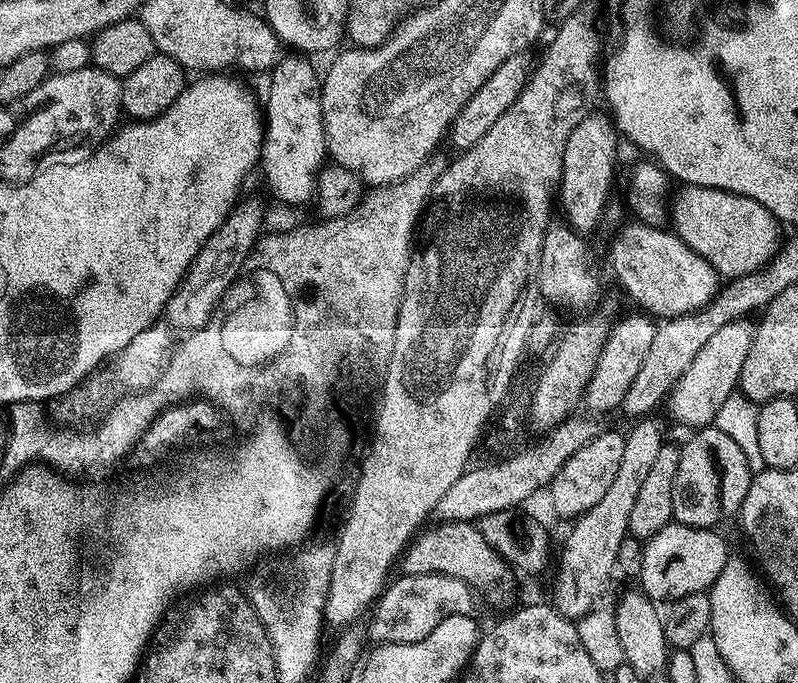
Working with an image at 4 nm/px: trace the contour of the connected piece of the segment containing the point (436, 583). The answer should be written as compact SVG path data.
M407 574L401 575L401 580L396 580L387 585L380 592L378 599L375 601L374 607L371 609L372 612L372 632L370 628L370 636L373 641L382 643L382 644L413 644L414 642L418 642L419 640L427 641L429 637L431 637L432 631L434 630L434 626L438 626L438 622L442 622L446 618L450 618L451 616L462 616L468 613L471 613L472 608L472 599L474 599L473 593L470 591L467 584L462 583L462 581L456 578L450 578L449 576L435 576L434 574L418 574L417 576L409 576Z

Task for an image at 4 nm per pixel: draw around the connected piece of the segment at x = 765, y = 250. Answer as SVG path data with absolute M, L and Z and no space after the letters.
M697 184L687 185L679 190L681 192L677 196L675 193L674 201L670 206L671 227L676 235L682 238L682 242L686 242L686 246L694 250L694 254L710 262L717 276L731 278L750 274L771 263L782 243L782 235L780 236L782 225L774 214L770 214L770 210L766 210L766 206L762 206L762 202L754 202L754 198L746 198L742 194L717 188L703 188Z

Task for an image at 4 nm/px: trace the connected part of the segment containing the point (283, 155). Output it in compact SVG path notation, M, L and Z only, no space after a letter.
M288 54L270 70L268 101L262 104L266 125L264 144L260 147L260 164L272 192L284 204L298 204L311 197L316 174L326 164L328 143L324 141L324 119L320 105L321 77L304 54Z

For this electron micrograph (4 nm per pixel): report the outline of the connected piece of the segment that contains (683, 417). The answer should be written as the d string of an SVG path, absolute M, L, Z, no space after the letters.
M737 322L722 326L711 338L706 346L698 350L690 368L678 378L672 391L666 397L668 412L680 424L685 424L688 430L699 430L711 425L715 421L718 410L722 410L722 402L734 395L742 374L742 362L746 362L746 354L750 350L752 332L747 323Z

